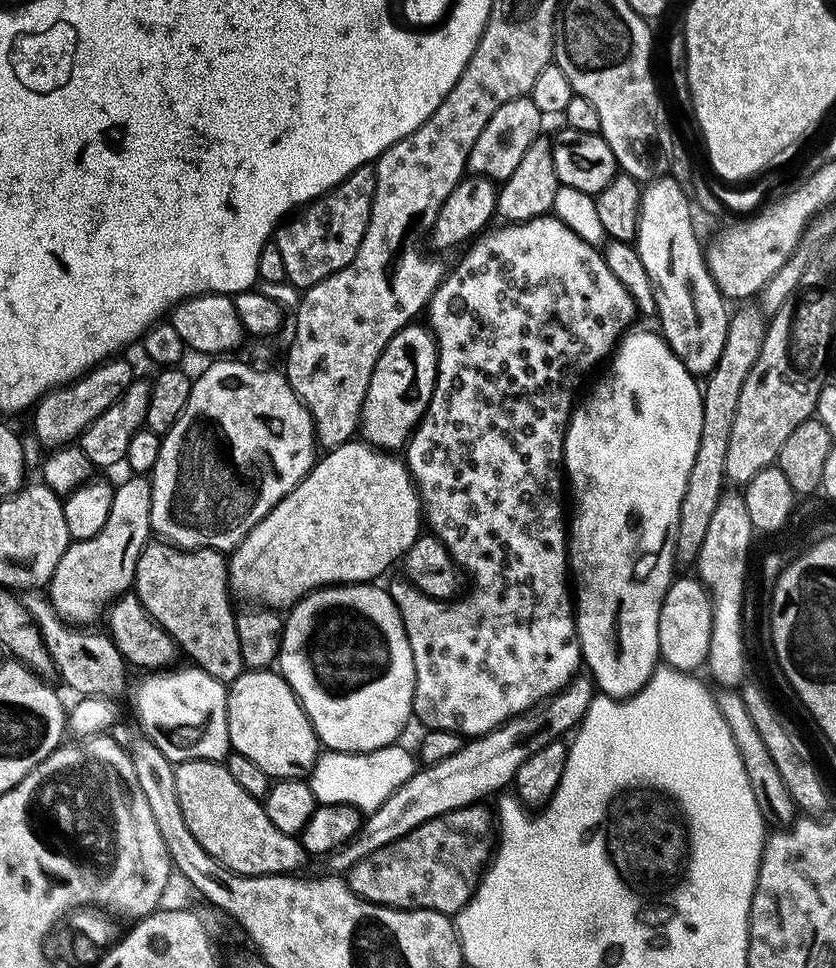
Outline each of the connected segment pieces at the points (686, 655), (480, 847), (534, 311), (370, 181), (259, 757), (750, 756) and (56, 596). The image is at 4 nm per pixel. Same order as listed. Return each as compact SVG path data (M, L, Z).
M677 579L666 594L660 615L660 658L675 672L696 674L707 665L714 630L712 599L699 579Z
M473 806L471 808L463 808L457 812L451 812L445 816L438 817L437 820L426 822L418 830L414 830L410 834L406 834L406 838L395 840L390 846L386 846L382 850L375 852L370 858L366 858L362 863L357 864L351 872L347 873L346 879L354 894L358 894L363 900L369 900L371 904L381 904L387 908L407 908L415 910L421 908L427 912L440 912L443 916L457 917L462 909L466 908L476 897L476 891L480 888L480 882L484 878L484 873L494 856L494 816L484 809L484 806Z
M555 214L550 216L543 216L537 220L531 220L525 224L510 224L505 223L504 228L500 228L497 232L488 230L483 233L467 249L468 253L460 260L460 265L456 269L449 271L445 275L444 280L438 286L438 290L432 295L432 300L428 303L426 309L426 320L430 325L431 331L436 338L436 345L440 351L440 365L438 366L438 382L434 390L434 398L428 407L428 413L425 414L424 420L420 423L419 428L412 435L411 440L408 441L406 449L406 463L409 472L412 473L412 478L416 482L416 489L420 491L420 499L424 510L424 519L427 527L436 535L439 540L446 546L446 550L454 558L454 562L460 567L461 573L465 577L472 579L472 597L469 600L465 598L457 599L455 602L444 602L439 606L428 606L432 608L422 608L420 610L412 608L403 613L404 625L406 626L406 634L410 638L410 650L414 650L414 666L416 667L416 693L414 694L414 706L412 711L415 719L421 720L425 724L425 729L433 732L453 732L465 738L475 738L478 736L485 736L494 730L498 730L504 724L509 724L515 716L523 716L526 712L531 712L538 704L543 704L549 698L557 696L566 685L572 683L577 676L582 672L582 657L580 655L580 641L576 634L576 613L574 611L574 596L570 591L570 565L568 562L568 538L570 535L569 525L566 523L566 516L564 520L564 492L566 496L566 469L564 467L564 443L566 442L566 434L568 433L568 423L572 420L572 414L577 407L578 399L576 395L580 392L580 387L584 384L584 379L603 362L607 361L609 357L615 353L619 343L624 339L626 333L633 327L632 324L638 317L638 309L634 298L626 290L626 286L622 286L622 282L618 282L618 278L614 278L614 270L610 270L610 266L604 260L604 252L599 247L593 247L587 244L582 238L578 236L570 228L566 226Z
M375 167L360 168L318 200L299 209L287 222L280 225L274 237L274 248L280 251L284 272L299 290L307 290L326 282L334 274L346 270L358 250L372 221L372 199L378 190Z
M246 670L236 679L235 687L228 698L233 753L250 758L250 762L266 770L266 774L276 782L311 777L322 755L322 745L306 710L300 705L300 699L279 671Z
M724 690L716 696L716 704L720 707L722 718L726 718L726 726L730 726L730 734L734 738L734 746L738 746L738 754L742 758L742 766L746 766L746 774L750 778L750 790L754 790L754 802L758 802L758 810L765 821L772 826L788 826L797 819L798 809L786 781L774 763L774 757L762 734L758 734L758 726L754 726L754 718L750 718L750 710L746 710L743 695L736 690Z
M133 475L114 494L110 519L98 538L77 540L66 550L46 592L53 610L71 626L92 626L121 596L131 593L136 583L138 562L153 539L152 482L148 476Z

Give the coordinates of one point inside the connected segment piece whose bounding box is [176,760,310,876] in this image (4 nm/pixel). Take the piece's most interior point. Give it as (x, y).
(232, 826)

